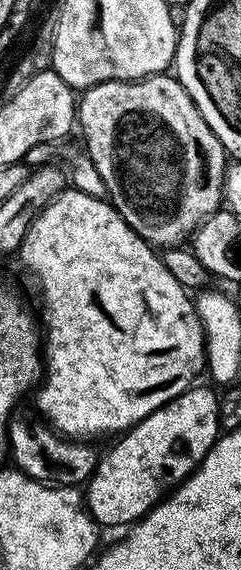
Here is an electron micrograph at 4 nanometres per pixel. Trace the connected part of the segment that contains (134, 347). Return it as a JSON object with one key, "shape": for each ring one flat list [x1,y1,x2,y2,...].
{"shape":[[68,187,60,196,56,196,46,208,43,209,43,213,36,218,34,222,29,226,29,230,25,234,25,238,22,240,22,244,19,246,17,258,21,260,22,266,33,276,41,294,41,300,43,302,43,316,41,312,41,320,43,323,43,349,45,359,45,375,38,385,37,393,39,397,36,398,35,404,40,408,41,411,47,415,46,421,55,430,62,435,69,438,76,438,87,440,89,436,101,436,103,434,121,434,131,428,135,424,139,424,146,416,153,414,153,410,157,410,161,406,165,406,173,398,177,398,186,388,192,387,196,383,195,375,200,371,201,373,205,368,205,361,207,358,207,342,203,338,203,323,199,321,199,315,195,309,195,302,192,293,188,289,181,286,181,282,177,282,177,278,173,278,173,274,169,274,169,270,165,270,163,265,162,255,152,245,148,244,147,241,142,240,138,234,125,222,125,218,121,218,121,214,115,209,114,204,108,202,106,199,98,200,93,198,89,194,81,194,76,188]]}

